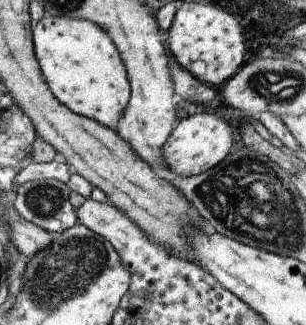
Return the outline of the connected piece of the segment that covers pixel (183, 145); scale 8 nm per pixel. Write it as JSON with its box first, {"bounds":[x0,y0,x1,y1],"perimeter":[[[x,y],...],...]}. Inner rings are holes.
{"bounds":[164,109,234,177],"perimeter":[[[209,109],[200,115],[192,115],[180,121],[180,125],[176,127],[166,143],[164,159],[166,159],[166,165],[174,173],[182,177],[195,177],[217,167],[229,158],[228,153],[232,149],[232,143],[234,143],[232,125],[228,125],[227,121],[222,121],[222,117],[217,117]]]}

